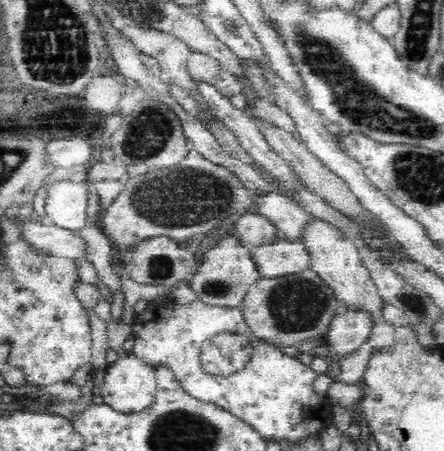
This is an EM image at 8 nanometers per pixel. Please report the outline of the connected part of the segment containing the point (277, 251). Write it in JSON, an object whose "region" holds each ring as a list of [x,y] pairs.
{"region":[[[275,240],[251,249],[252,260],[264,278],[278,278],[311,268],[311,256],[302,241]]]}

